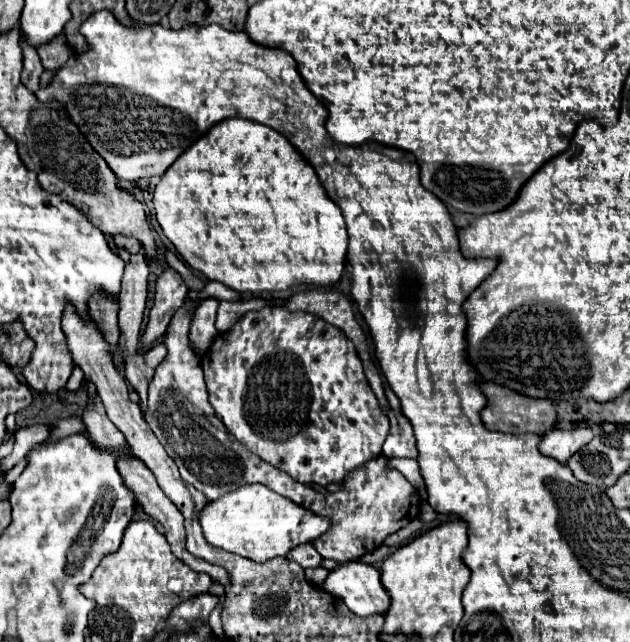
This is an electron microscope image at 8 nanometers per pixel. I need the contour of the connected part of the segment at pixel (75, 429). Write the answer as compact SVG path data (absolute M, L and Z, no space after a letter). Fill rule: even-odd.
M80 417L62 419L52 429L53 431L51 431L46 442L58 442L58 440L66 436L86 431L86 427Z

